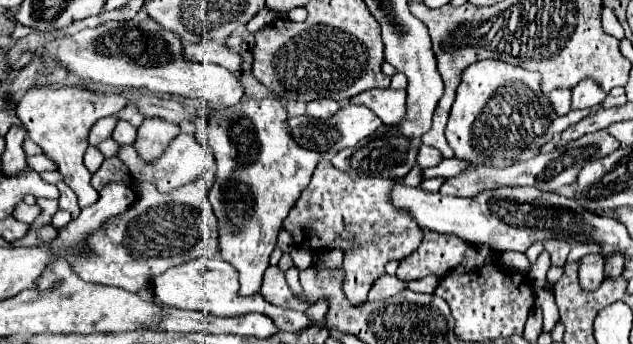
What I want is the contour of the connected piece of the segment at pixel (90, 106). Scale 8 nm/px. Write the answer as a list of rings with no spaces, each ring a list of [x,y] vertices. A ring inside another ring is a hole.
[[[76,86],[30,88],[16,104],[16,116],[24,124],[28,136],[44,150],[48,158],[58,164],[58,170],[64,174],[64,182],[78,196],[80,208],[86,208],[98,200],[98,192],[90,184],[92,174],[82,162],[82,156],[88,148],[88,132],[100,118],[114,116],[124,106],[126,98],[118,94],[94,94]]]

